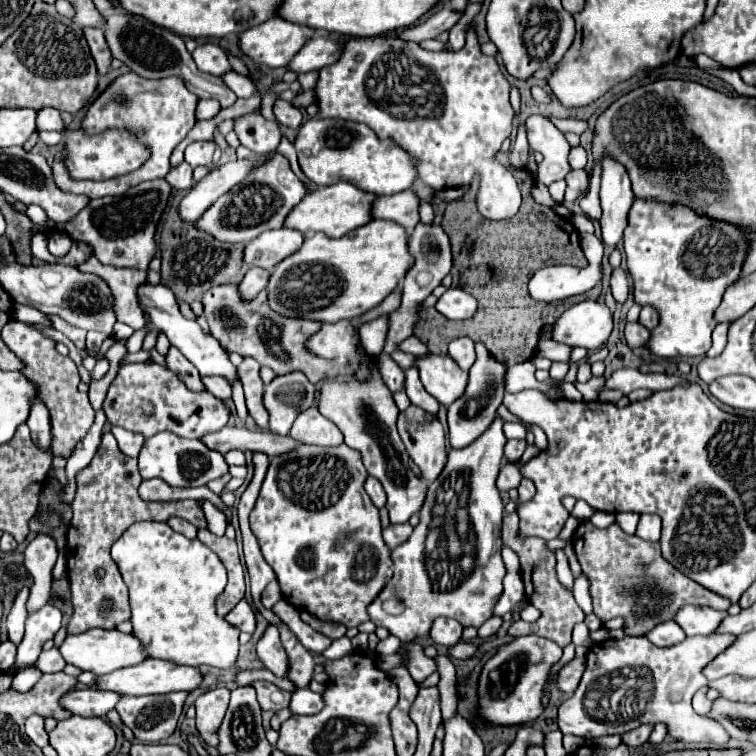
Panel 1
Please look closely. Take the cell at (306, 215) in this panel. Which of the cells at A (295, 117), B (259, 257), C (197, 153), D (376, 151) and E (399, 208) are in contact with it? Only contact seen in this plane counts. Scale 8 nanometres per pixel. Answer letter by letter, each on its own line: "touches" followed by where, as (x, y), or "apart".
A: apart
B: touches (295, 229)
C: apart
D: touches (352, 184)
E: touches (372, 207)

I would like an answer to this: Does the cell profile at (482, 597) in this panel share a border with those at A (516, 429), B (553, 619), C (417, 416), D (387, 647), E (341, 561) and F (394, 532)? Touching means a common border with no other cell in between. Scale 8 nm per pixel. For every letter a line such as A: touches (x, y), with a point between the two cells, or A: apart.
A: touches (502, 429)
B: touches (501, 529)
C: touches (442, 469)
D: touches (397, 638)
E: touches (382, 587)
F: touches (404, 541)

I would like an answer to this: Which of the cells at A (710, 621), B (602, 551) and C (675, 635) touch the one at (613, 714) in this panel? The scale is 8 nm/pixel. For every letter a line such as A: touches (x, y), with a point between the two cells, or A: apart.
A: touches (699, 635)
B: touches (635, 636)
C: touches (663, 646)

